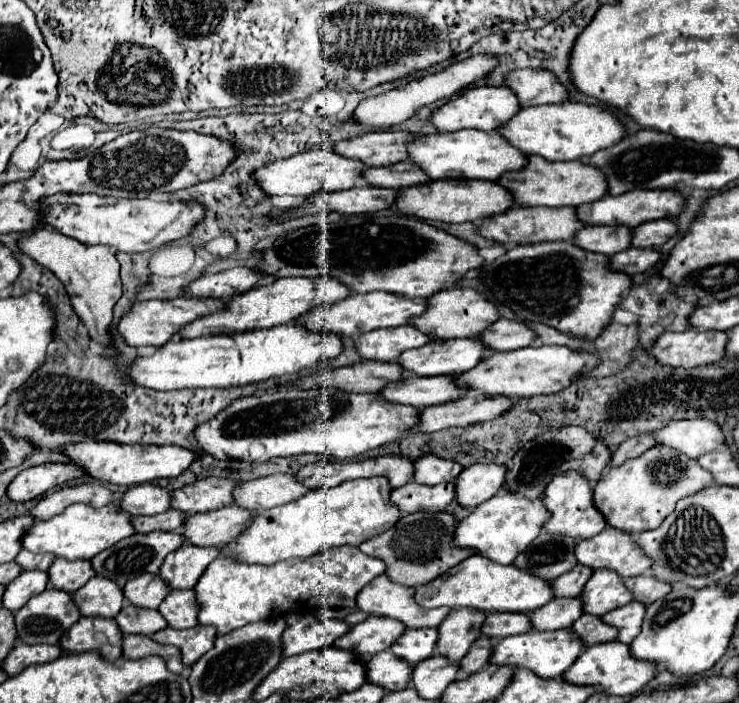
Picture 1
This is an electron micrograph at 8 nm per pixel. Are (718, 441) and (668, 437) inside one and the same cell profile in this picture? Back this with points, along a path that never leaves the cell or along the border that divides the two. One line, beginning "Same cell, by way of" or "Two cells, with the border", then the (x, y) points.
Same cell, by way of (694, 437)

